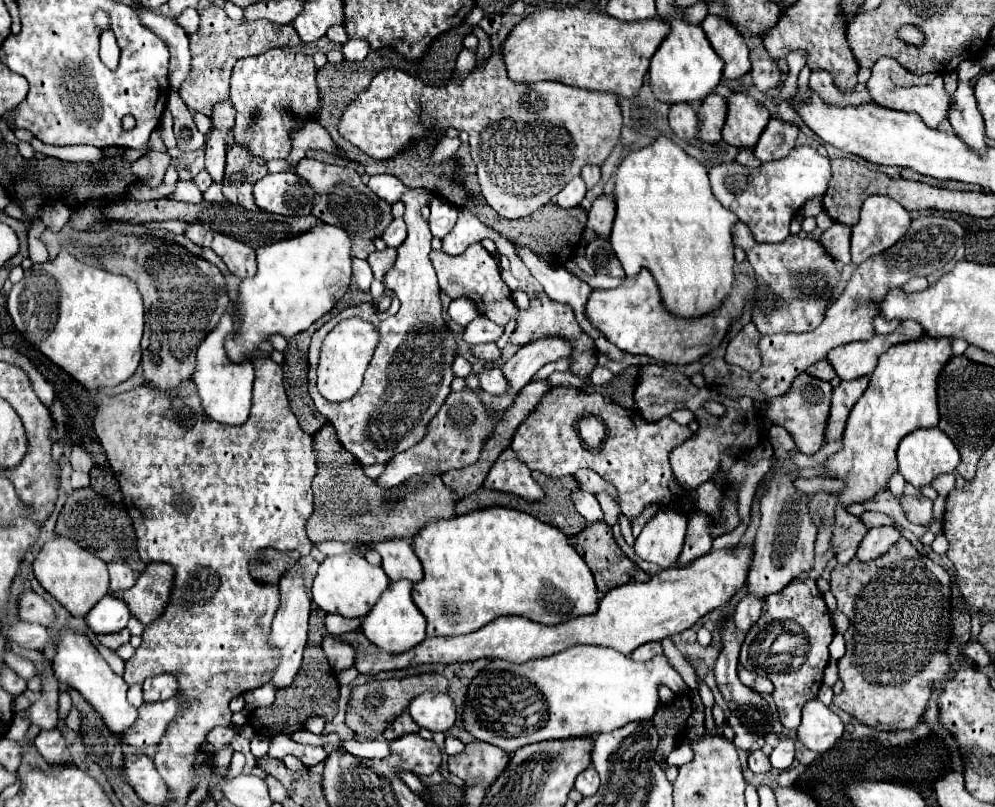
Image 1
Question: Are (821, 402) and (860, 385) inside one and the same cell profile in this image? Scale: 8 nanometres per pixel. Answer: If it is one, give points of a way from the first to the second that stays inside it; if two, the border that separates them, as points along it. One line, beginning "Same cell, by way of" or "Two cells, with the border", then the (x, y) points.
Two cells, with the border (824, 443), (824, 433), (826, 432), (827, 422), (830, 416), (832, 402), (831, 398), (833, 395), (834, 387)

